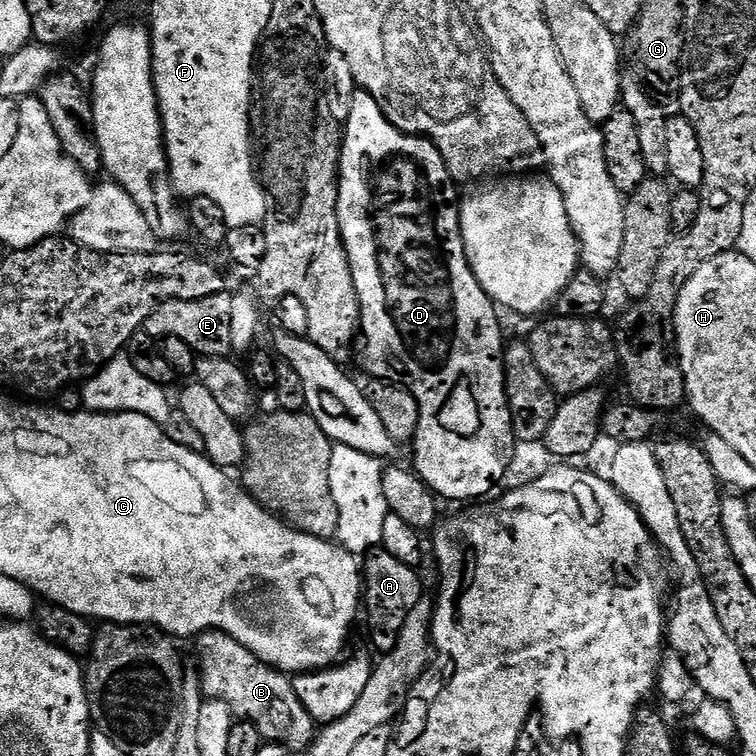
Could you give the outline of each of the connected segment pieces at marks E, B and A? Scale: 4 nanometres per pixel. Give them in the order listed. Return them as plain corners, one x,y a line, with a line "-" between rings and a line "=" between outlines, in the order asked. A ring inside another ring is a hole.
225,290
218,294
210,294
210,298
197,300
171,300
162,302
154,314
144,323
143,331
152,336
157,342
166,338
182,338
186,346
195,350
197,357
233,355
230,340
230,314
232,310
233,293
=
202,632
198,643
200,687
207,699
226,702
233,717
254,722
265,741
283,744
296,754
311,747
318,735
318,725
310,718
306,706
298,702
292,680
285,673
262,662
253,652
246,650
242,642
230,638
224,632
=
382,546
375,547
363,557
362,604
366,612
368,608
368,624
372,627
371,647
377,653
394,650
402,626
406,626
406,618
410,618
410,610
414,610
422,599
420,574
417,569
406,566
406,562
398,562
398,558

